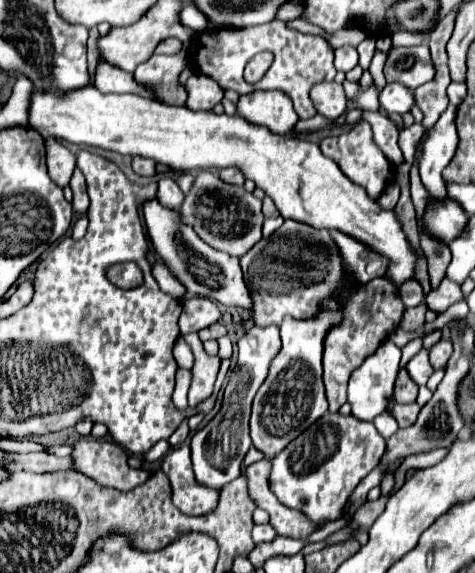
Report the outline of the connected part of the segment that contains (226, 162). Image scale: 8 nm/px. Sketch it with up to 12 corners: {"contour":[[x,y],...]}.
{"contour":[[33,89],[45,139],[241,167],[285,219],[415,277],[395,211],[319,145],[139,95]]}

